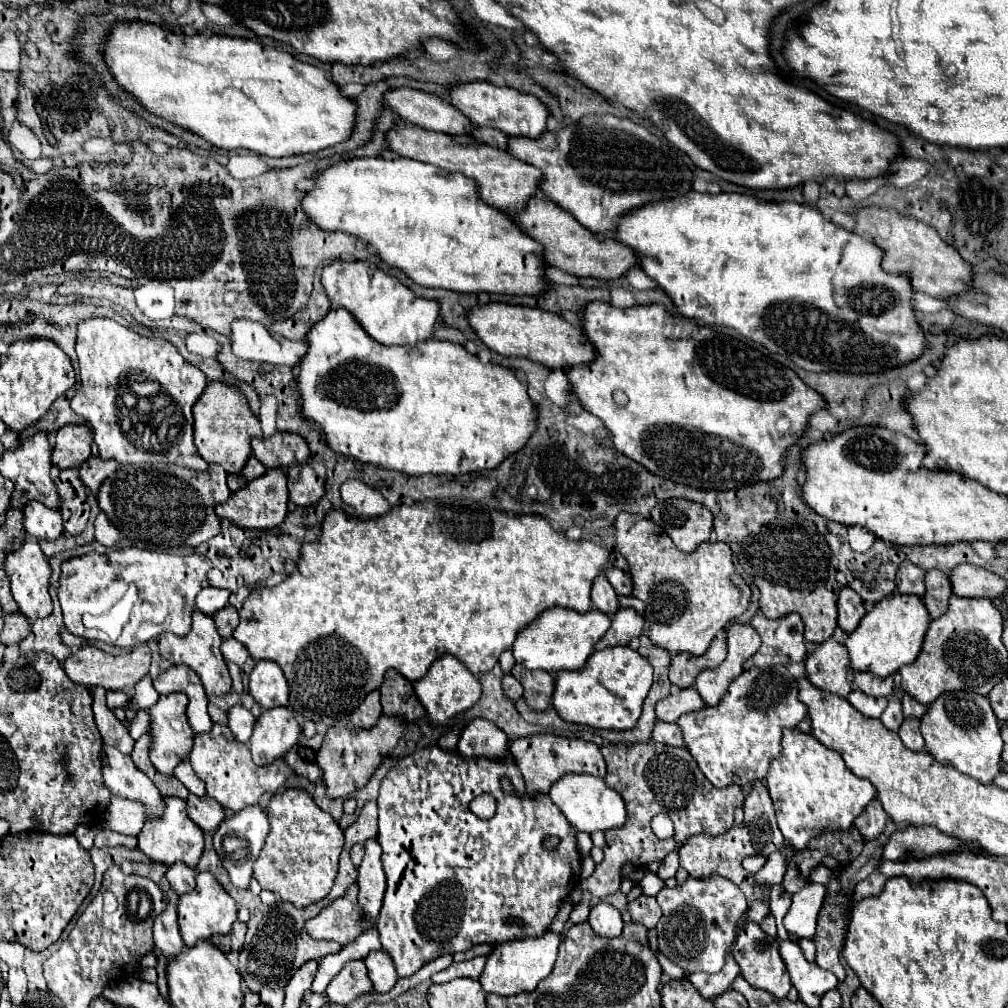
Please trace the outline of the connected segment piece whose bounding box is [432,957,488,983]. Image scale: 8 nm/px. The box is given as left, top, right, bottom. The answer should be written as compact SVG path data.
M474 957L474 959L462 961L462 963L452 963L448 969L444 969L440 973L434 973L432 983L446 983L446 981L452 981L452 979L458 979L458 977L478 979L484 965L486 965L486 959L488 957Z

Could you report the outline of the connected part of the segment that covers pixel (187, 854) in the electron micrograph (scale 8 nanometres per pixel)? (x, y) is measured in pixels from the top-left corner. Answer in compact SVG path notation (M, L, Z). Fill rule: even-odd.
M162 797L162 801L164 801L164 813L160 817L150 817L146 821L146 825L142 827L142 831L138 835L138 849L142 853L146 853L152 861L164 863L168 867L176 861L184 861L188 867L196 869L198 859L204 849L202 829L194 821L188 819L186 801L182 801L178 797Z

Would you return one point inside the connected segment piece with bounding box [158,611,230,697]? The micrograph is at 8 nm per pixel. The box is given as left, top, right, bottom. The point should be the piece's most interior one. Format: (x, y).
(200, 651)

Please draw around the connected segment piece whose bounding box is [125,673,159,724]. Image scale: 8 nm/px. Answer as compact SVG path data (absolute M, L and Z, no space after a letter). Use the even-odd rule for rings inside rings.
M148 673L139 683L135 686L135 692L133 695L130 707L125 709L127 716L127 724L136 717L137 711L142 706L152 706L159 699L159 693L154 689L150 674Z

